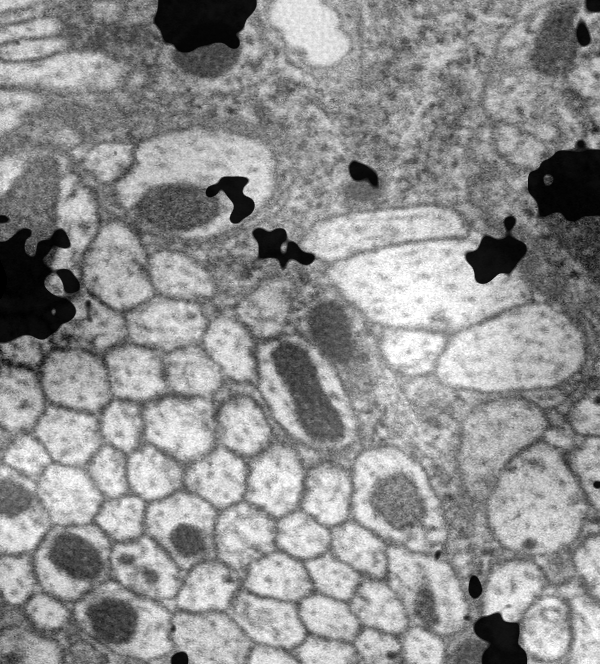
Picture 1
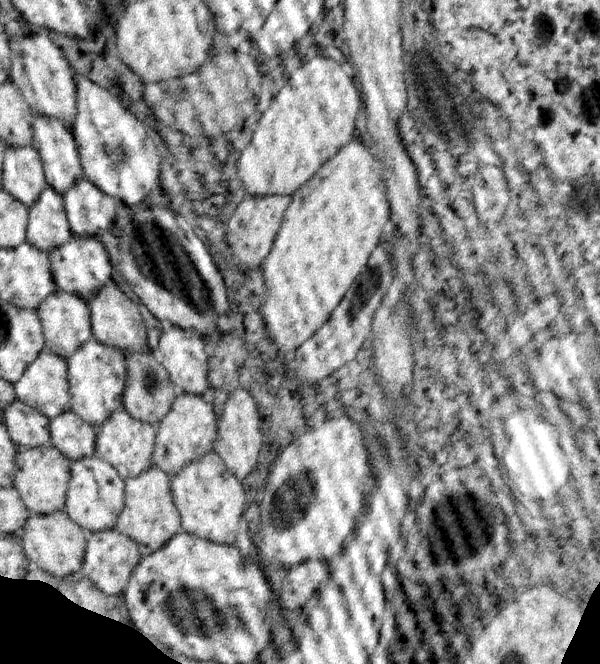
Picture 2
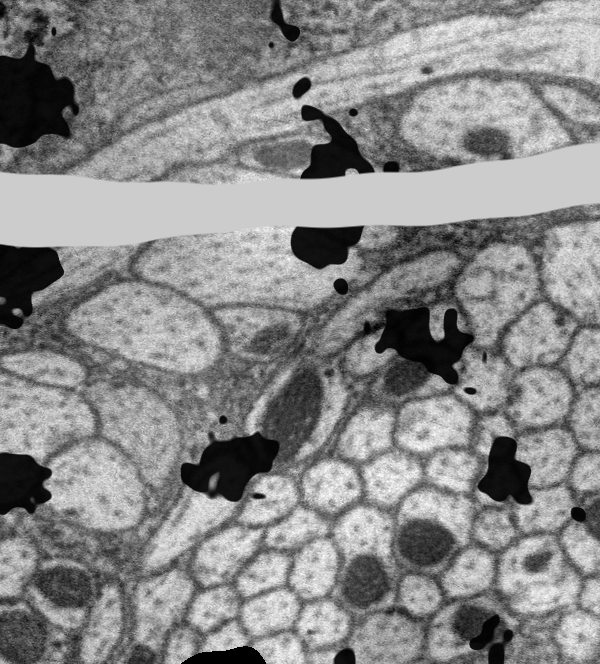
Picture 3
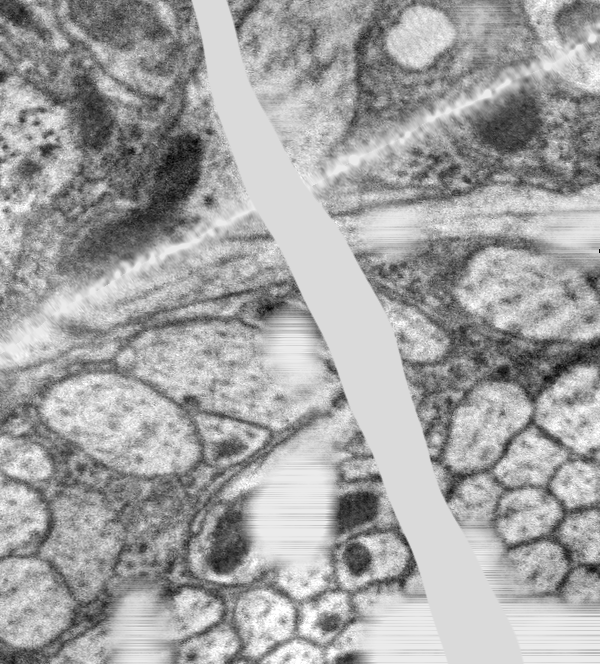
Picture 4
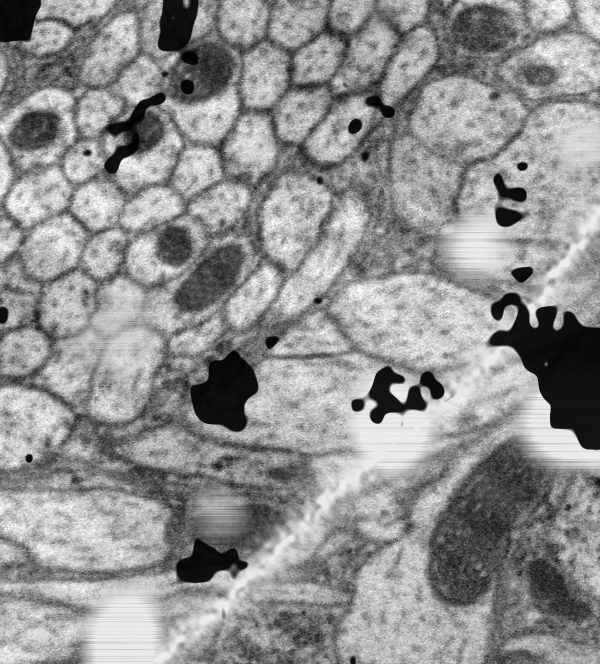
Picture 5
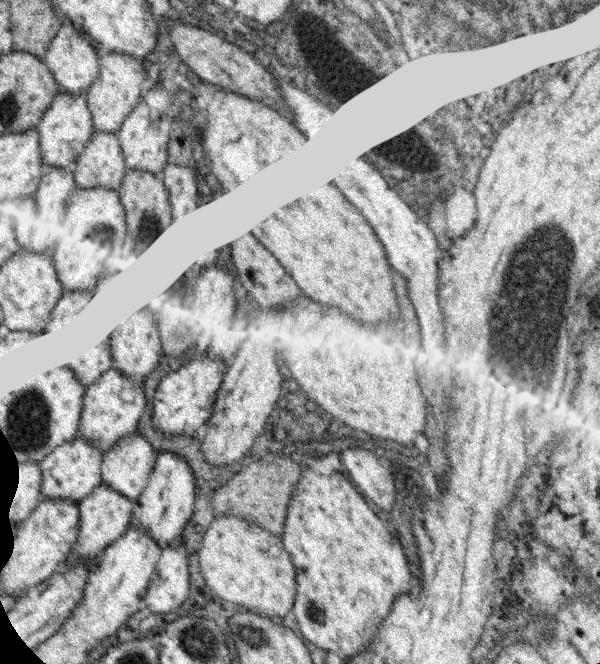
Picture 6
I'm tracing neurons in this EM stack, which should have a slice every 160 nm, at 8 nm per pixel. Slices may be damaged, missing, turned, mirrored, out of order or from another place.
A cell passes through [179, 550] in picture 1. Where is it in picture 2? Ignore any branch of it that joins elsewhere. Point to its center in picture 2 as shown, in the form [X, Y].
[6, 338]

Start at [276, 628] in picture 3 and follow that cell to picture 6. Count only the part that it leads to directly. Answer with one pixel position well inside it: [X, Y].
[44, 539]

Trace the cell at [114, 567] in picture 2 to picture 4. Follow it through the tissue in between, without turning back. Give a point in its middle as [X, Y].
[581, 485]

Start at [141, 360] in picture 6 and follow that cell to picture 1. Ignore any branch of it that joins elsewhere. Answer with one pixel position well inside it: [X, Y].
[241, 427]

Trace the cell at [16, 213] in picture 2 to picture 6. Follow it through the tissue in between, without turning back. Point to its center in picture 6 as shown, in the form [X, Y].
[71, 471]

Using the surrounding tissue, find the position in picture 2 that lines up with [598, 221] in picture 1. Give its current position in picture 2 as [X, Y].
[463, 91]

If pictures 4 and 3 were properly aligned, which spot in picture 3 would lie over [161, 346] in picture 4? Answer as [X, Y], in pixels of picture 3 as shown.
[198, 248]

